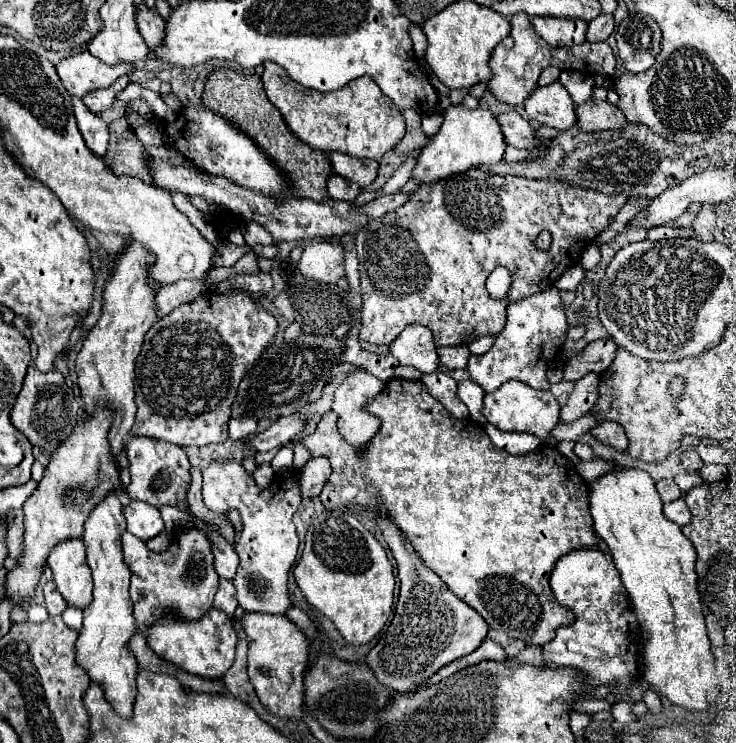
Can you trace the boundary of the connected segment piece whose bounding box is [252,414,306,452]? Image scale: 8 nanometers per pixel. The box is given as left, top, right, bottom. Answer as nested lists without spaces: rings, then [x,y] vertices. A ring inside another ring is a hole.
[[[298,414],[280,416],[268,430],[252,436],[252,448],[256,452],[268,452],[272,448],[280,448],[282,444],[294,440],[302,432],[304,424],[306,424],[304,416]]]

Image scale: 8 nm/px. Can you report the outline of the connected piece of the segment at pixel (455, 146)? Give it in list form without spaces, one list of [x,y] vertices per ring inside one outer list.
[[[450,106],[444,114],[444,122],[438,134],[434,134],[432,140],[422,148],[418,164],[412,170],[412,178],[418,184],[434,184],[442,178],[460,174],[478,164],[496,164],[498,160],[502,160],[504,148],[506,142],[500,132],[500,124],[496,122],[492,112],[484,108],[466,110],[462,106]]]

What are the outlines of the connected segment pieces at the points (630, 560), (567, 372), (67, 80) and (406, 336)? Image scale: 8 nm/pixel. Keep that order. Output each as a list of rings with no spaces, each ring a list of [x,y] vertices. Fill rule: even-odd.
[[[614,462],[614,468],[600,478],[588,482],[590,486],[590,514],[594,520],[594,532],[608,544],[614,564],[620,572],[622,584],[630,596],[632,608],[640,622],[640,674],[646,678],[660,694],[664,694],[672,704],[684,706],[688,710],[708,710],[720,690],[714,674],[714,656],[710,652],[710,640],[706,636],[704,614],[700,606],[700,594],[696,590],[696,552],[694,546],[682,534],[682,528],[664,518],[664,502],[658,496],[656,482],[642,468],[626,468]]]
[[[604,338],[604,340],[596,340],[596,342],[588,344],[582,354],[578,354],[566,362],[562,380],[576,382],[582,376],[586,376],[588,372],[602,374],[616,358],[616,350],[618,350],[618,346],[612,338]]]
[[[84,50],[76,56],[64,58],[56,70],[64,88],[70,94],[82,98],[84,94],[96,88],[112,86],[120,76],[130,76],[136,70],[136,66],[134,64],[110,66],[92,56],[88,50]]]
[[[408,324],[388,346],[388,352],[400,365],[414,366],[420,372],[434,372],[438,368],[438,354],[432,332],[422,324]]]

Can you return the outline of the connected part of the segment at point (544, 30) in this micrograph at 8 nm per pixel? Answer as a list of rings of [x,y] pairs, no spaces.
[[[532,18],[530,20],[536,34],[552,48],[570,48],[586,40],[588,22],[568,20],[568,18]]]

